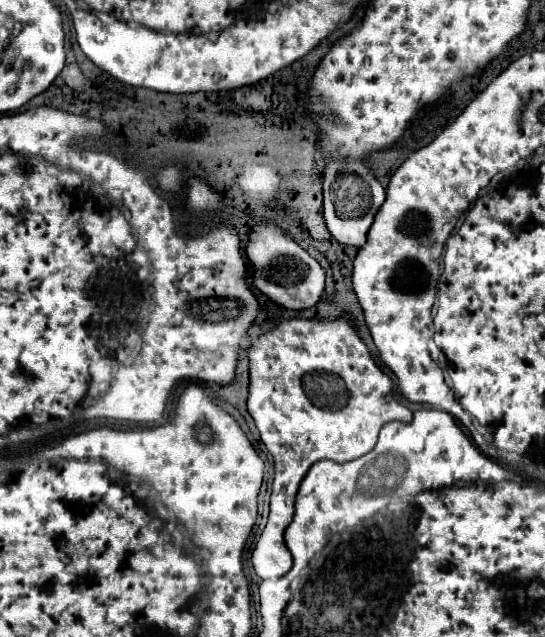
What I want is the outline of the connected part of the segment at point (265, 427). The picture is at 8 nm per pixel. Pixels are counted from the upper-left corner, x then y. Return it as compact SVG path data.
M290 318L280 322L270 332L262 334L252 342L248 352L248 412L256 422L260 438L266 450L274 458L274 484L270 498L270 516L268 524L252 552L252 564L256 574L262 580L280 578L292 568L292 554L284 544L284 530L294 516L294 500L302 478L308 468L318 460L332 462L350 462L368 454L376 440L378 432L386 422L410 422L412 412L394 400L394 384L388 374L384 374L374 358L370 356L366 344L358 336L356 328L344 318L334 320L316 320L316 318Z

